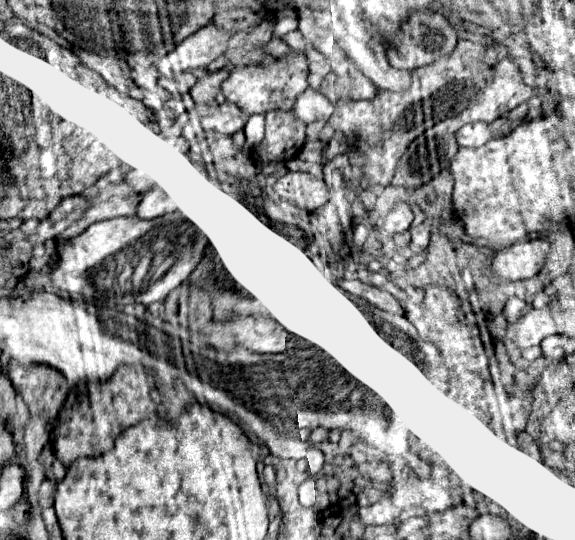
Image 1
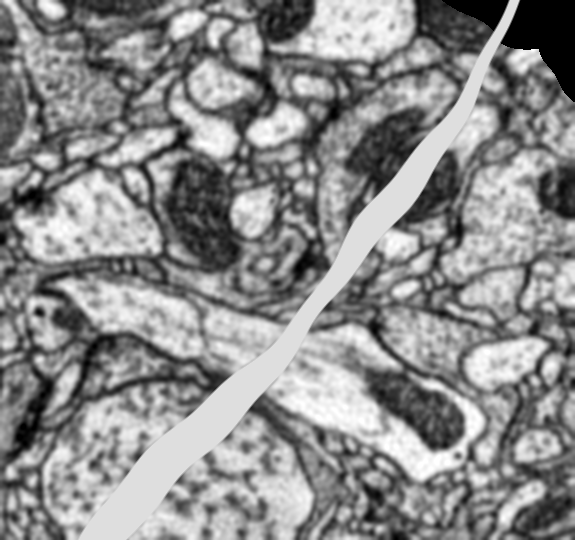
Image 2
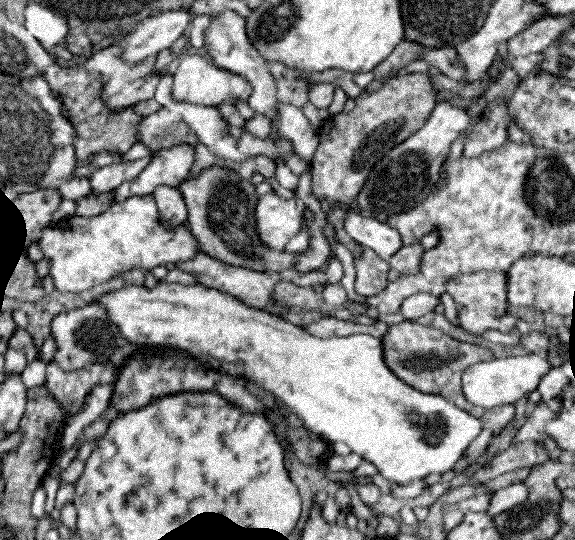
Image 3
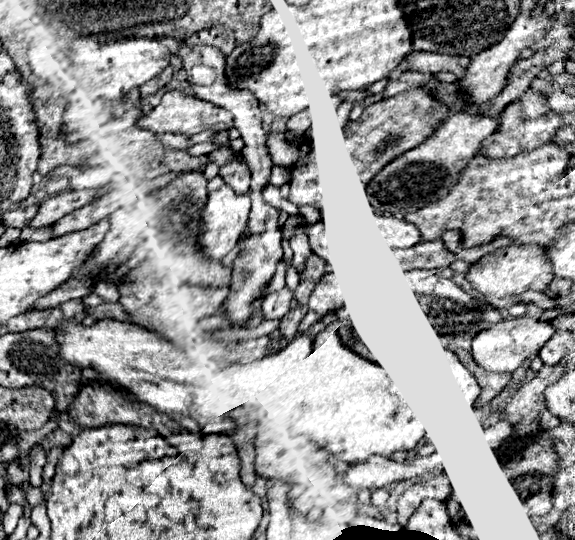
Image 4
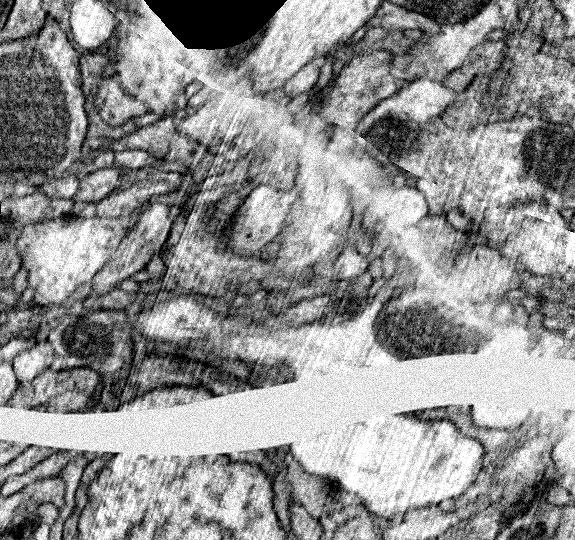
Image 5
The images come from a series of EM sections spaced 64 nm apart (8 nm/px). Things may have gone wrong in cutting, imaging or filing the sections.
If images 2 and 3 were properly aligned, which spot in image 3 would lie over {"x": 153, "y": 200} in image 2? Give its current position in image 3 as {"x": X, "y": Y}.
{"x": 189, "y": 211}

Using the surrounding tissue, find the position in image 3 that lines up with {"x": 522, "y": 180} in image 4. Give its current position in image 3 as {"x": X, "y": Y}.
{"x": 484, "y": 185}

